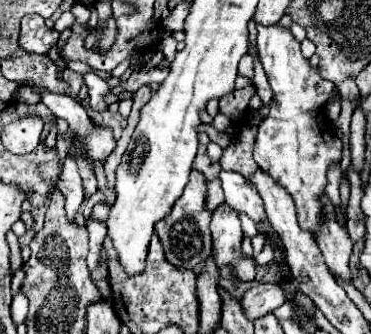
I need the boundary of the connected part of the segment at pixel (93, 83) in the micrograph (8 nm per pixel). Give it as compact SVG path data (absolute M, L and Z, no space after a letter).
M88 71L88 73L84 75L84 83L88 85L89 105L92 105L92 107L94 107L94 109L98 109L98 111L106 109L108 105L102 101L104 93L108 93L108 91L110 91L110 87L106 85L106 81L104 81L104 79L100 79L94 71Z

